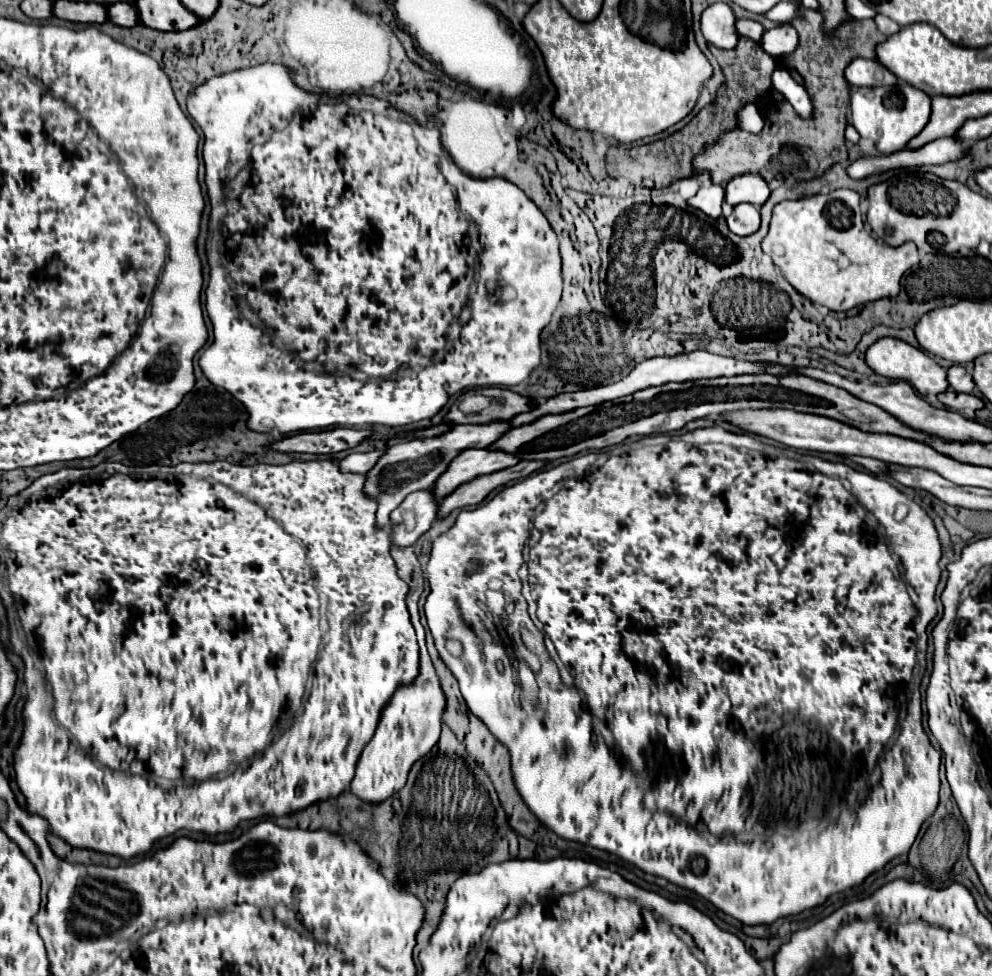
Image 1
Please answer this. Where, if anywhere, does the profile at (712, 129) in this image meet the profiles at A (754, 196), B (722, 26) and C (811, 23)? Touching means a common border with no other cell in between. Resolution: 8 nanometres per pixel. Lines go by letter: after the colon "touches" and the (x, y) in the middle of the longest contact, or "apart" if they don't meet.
A: apart
B: touches (729, 49)
C: touches (704, 148)

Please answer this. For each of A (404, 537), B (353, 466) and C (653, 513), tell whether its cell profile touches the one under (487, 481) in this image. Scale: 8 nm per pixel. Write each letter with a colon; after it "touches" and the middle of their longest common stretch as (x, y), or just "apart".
A: touches (436, 511)
B: apart
C: touches (525, 477)

